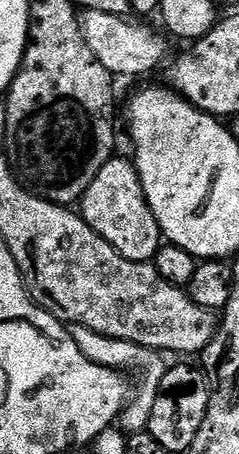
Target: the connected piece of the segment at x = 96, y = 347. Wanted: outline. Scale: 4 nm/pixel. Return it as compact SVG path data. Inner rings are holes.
M77 324L71 325L70 331L78 350L82 350L82 354L86 354L86 358L90 358L90 362L94 362L98 366L117 369L124 374L140 368L140 389L137 392L135 389L134 399L125 404L118 424L119 427L124 427L125 433L128 434L145 431L150 422L150 413L154 411L154 398L160 393L160 383L166 371L165 357L154 348L143 348L134 342L126 342L122 338L100 336L94 330Z

